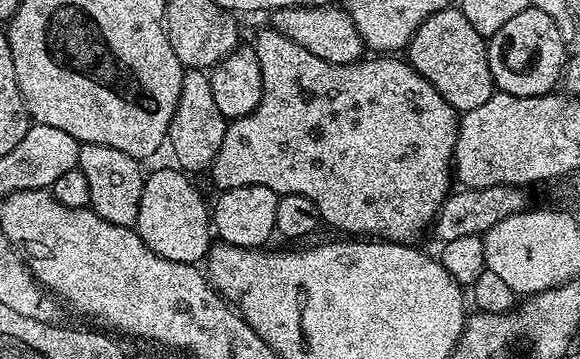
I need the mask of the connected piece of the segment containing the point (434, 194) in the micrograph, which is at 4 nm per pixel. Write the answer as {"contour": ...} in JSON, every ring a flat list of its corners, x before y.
{"contour":[[266,28,255,41,255,49,259,56,259,68,263,72,263,96,259,104,242,118,234,118,225,127,223,144,219,144,219,152,211,167,213,182,221,190,243,188,244,186,262,186,271,188,277,195,298,194,307,196,307,200,315,200,315,208,319,208,321,221,327,227,334,226,342,230,345,236,376,236,381,240,412,243,413,238,421,234,421,229,427,227,437,217,444,200,451,193,449,181,454,181,453,149,457,143,457,127,459,125,458,111,454,110,439,92,435,92,432,84,423,77,408,61,397,56,369,56,351,64,331,64,327,60,319,60,319,56,311,56,307,48,299,48,295,40,287,40,279,31]]}

